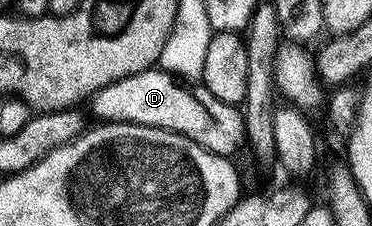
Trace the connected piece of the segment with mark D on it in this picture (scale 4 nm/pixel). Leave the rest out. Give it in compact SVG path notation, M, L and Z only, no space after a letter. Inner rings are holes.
M141 72L104 86L95 96L90 97L88 107L98 119L95 121L174 132L177 136L183 136L200 147L215 152L217 156L233 157L233 152L242 142L244 144L246 126L243 113L235 105L220 102L205 86L199 87L198 93L189 92L185 87L189 88L169 72Z

